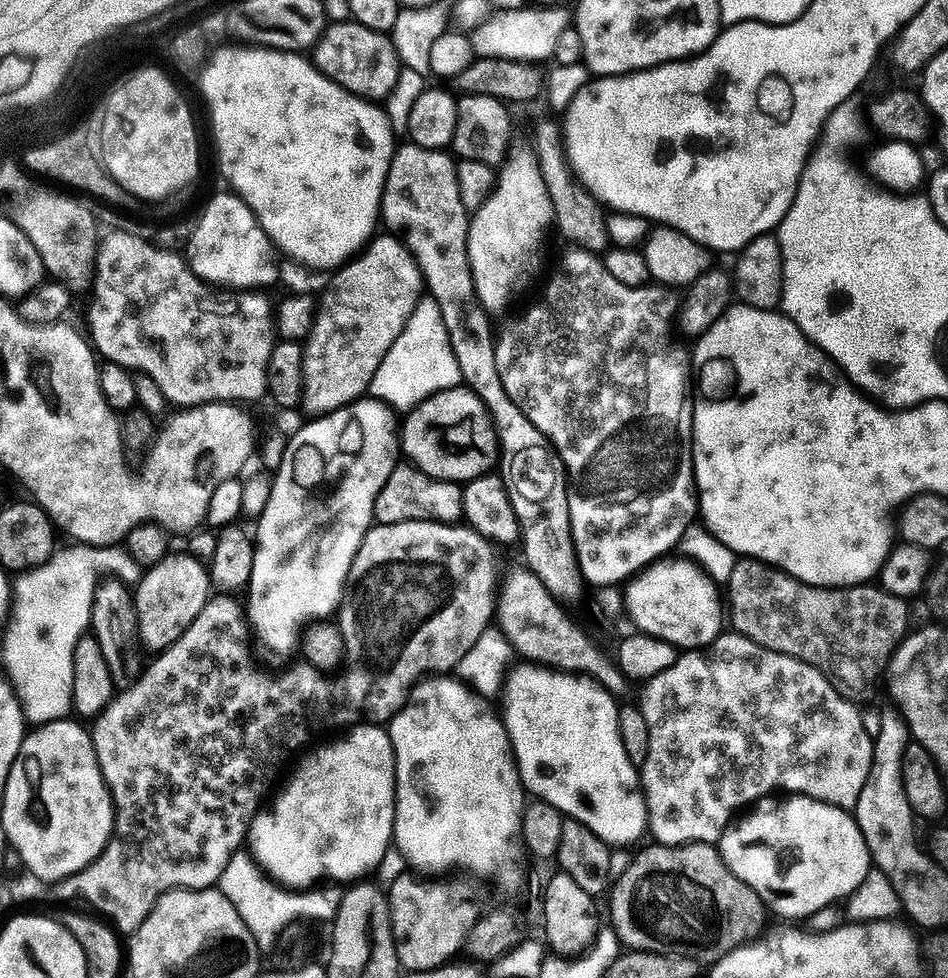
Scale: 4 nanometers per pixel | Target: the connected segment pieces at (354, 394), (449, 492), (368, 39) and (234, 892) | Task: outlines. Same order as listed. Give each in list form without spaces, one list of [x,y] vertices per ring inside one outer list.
[[[392,234],[377,235],[364,245],[362,251],[353,256],[347,264],[340,265],[331,273],[332,281],[328,284],[328,289],[321,296],[318,296],[316,312],[312,318],[312,329],[308,331],[308,335],[302,344],[302,359],[300,362],[300,402],[299,407],[304,408],[305,417],[315,418],[324,416],[327,412],[333,412],[339,408],[346,408],[351,405],[353,400],[359,400],[367,393],[370,382],[374,378],[374,370],[378,370],[378,366],[382,362],[382,358],[386,358],[386,350],[390,350],[390,346],[394,346],[394,338],[398,338],[398,334],[402,334],[402,330],[406,326],[406,322],[410,318],[410,314],[414,312],[414,306],[420,301],[422,289],[424,288],[424,280],[420,277],[420,271],[416,265],[415,258],[410,254],[410,250],[404,245],[404,241]]]
[[[410,462],[397,463],[386,478],[386,486],[374,498],[372,519],[377,524],[397,524],[411,520],[434,520],[437,524],[455,524],[464,515],[464,494],[459,483],[435,480],[418,470]]]
[[[351,19],[329,23],[310,52],[316,69],[347,92],[380,102],[391,92],[401,67],[395,46],[383,32],[375,32]]]
[[[237,854],[226,862],[218,881],[220,893],[238,910],[242,922],[254,934],[256,944],[262,950],[275,949],[283,928],[295,925],[299,916],[325,916],[331,918],[336,914],[337,893],[316,892],[317,890],[289,890],[273,882],[262,871],[259,864],[248,854]]]

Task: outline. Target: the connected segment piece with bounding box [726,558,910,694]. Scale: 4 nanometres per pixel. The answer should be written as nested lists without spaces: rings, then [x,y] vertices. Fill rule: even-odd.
[[[751,558],[735,561],[726,589],[726,616],[729,621],[732,619],[731,631],[750,638],[750,642],[758,642],[758,646],[766,650],[793,656],[814,666],[837,689],[848,694],[862,691],[876,675],[881,675],[893,654],[894,642],[904,639],[910,624],[903,617],[906,611],[897,604],[899,596],[891,596],[875,583],[853,584],[851,588],[823,588],[802,582],[789,572]]]

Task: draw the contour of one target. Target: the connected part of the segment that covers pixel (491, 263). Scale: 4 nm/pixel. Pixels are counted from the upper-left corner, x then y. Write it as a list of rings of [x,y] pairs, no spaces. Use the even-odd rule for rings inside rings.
[[[509,143],[496,172],[496,184],[478,210],[471,213],[466,234],[466,254],[474,290],[486,313],[506,311],[516,296],[531,286],[532,279],[540,272],[544,239],[554,228],[553,214],[554,206],[546,182],[542,182],[542,170],[531,143]]]

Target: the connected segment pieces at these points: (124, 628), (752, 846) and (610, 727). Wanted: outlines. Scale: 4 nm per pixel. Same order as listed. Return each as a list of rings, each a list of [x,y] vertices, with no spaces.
[[[101,579],[96,585],[96,593],[92,599],[90,635],[96,639],[98,646],[102,646],[106,666],[110,666],[113,685],[117,689],[129,688],[142,671],[142,648],[136,634],[136,601],[130,588],[120,581],[123,579],[108,579],[112,580]]]
[[[784,794],[779,798],[770,795],[757,800],[720,833],[718,853],[725,866],[758,896],[769,913],[777,912],[788,922],[799,921],[796,920],[799,916],[807,918],[822,906],[843,901],[870,870],[870,853],[853,813],[797,794]]]
[[[520,662],[516,669],[509,671],[503,678],[502,697],[504,696],[504,708],[502,707],[502,719],[504,729],[508,731],[508,737],[512,743],[512,757],[516,759],[516,769],[520,771],[520,783],[535,799],[550,802],[567,819],[577,820],[582,826],[586,826],[598,838],[602,838],[609,846],[615,844],[632,844],[640,835],[646,832],[646,813],[643,804],[643,793],[639,788],[637,765],[626,754],[620,738],[620,728],[617,726],[620,709],[613,693],[602,690],[600,685],[587,674],[575,672],[561,672],[555,668],[546,668],[543,664]]]

